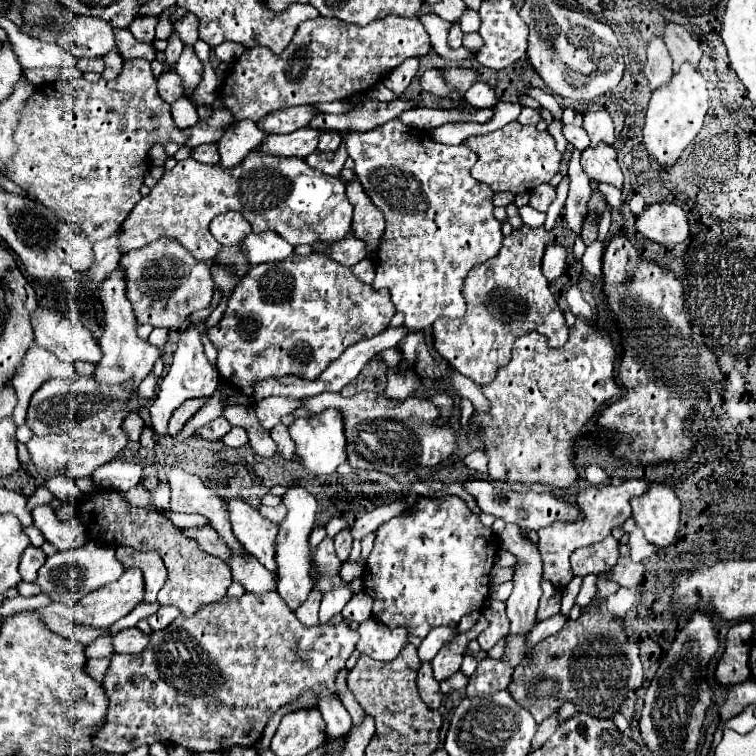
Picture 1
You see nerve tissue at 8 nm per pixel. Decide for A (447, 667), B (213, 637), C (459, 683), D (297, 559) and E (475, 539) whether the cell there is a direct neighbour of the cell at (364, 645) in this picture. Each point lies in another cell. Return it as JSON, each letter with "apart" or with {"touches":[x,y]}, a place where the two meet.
{"A":"apart","B":{"touches":[358,635]},"C":"apart","D":"apart","E":{"touches":[392,626]}}

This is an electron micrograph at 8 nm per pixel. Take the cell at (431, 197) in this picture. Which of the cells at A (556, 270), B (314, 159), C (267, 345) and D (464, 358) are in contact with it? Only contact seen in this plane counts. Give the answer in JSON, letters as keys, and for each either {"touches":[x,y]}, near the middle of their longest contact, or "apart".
{"A":"apart","B":{"touches":[346,148]},"C":{"touches":[389,294]},"D":{"touches":[463,285]}}

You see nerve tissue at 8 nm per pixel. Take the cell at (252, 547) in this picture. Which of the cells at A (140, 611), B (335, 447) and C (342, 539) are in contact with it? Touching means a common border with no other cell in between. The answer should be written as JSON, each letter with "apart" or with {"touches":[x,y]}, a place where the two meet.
{"A":"apart","B":"apart","C":"apart"}

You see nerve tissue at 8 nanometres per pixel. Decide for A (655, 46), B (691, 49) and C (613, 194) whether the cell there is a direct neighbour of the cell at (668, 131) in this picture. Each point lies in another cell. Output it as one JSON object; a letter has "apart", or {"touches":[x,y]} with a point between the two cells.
{"A":{"touches":[665,83]},"B":{"touches":[684,62]},"C":"apart"}

